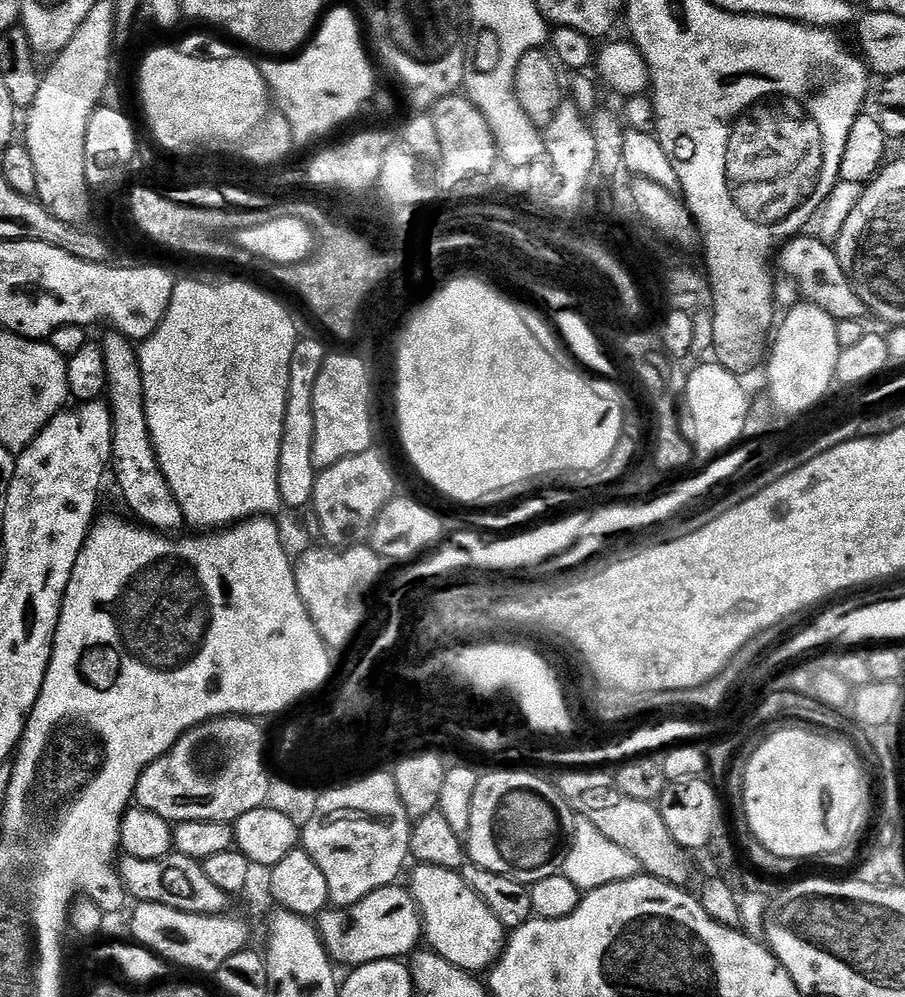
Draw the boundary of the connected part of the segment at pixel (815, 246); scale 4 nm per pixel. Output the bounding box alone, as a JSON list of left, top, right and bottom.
[778,234,866,322]

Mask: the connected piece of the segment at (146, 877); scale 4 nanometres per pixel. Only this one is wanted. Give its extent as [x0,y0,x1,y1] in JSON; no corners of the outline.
[118,852,230,915]

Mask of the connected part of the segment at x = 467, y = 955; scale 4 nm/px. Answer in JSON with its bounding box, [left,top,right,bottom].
[410,863,504,974]

